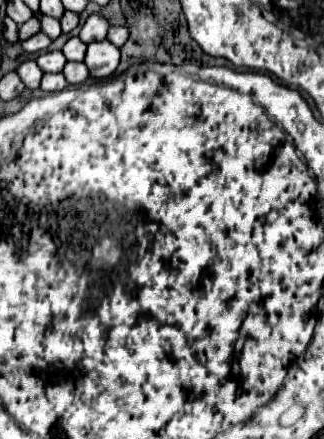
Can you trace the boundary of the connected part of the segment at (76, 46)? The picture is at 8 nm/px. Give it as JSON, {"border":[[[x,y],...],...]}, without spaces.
{"border":[[[71,38],[63,46],[63,54],[65,54],[67,60],[83,60],[85,52],[87,52],[87,46],[79,38]]]}

